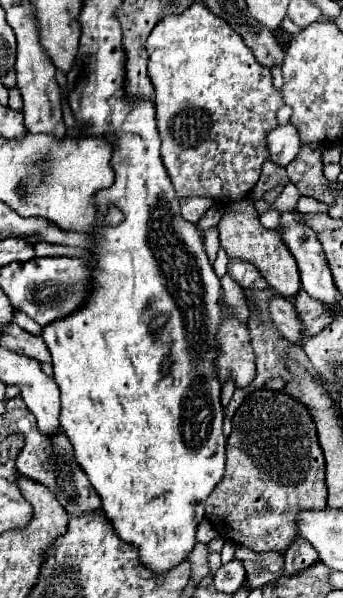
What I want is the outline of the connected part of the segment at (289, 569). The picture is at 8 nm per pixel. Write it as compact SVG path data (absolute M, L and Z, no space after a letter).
M297 536L285 552L285 572L295 574L295 572L311 566L313 562L317 562L317 558L319 556L317 556L315 548L311 548L311 544L307 540Z

